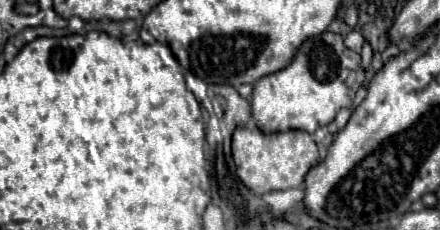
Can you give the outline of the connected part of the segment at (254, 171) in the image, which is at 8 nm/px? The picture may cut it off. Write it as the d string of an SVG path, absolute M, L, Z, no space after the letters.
M236 128L232 138L232 156L238 166L236 174L246 188L254 194L262 196L268 190L290 190L300 188L304 184L304 176L308 170L318 162L318 148L316 142L308 132L302 130L288 130L288 132L274 132L264 134L250 132L248 128Z

